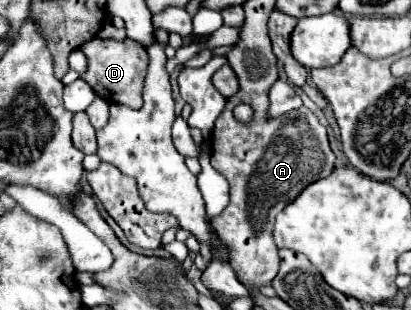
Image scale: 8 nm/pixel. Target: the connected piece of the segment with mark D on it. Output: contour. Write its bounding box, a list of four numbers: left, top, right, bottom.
[80,37,148,109]

